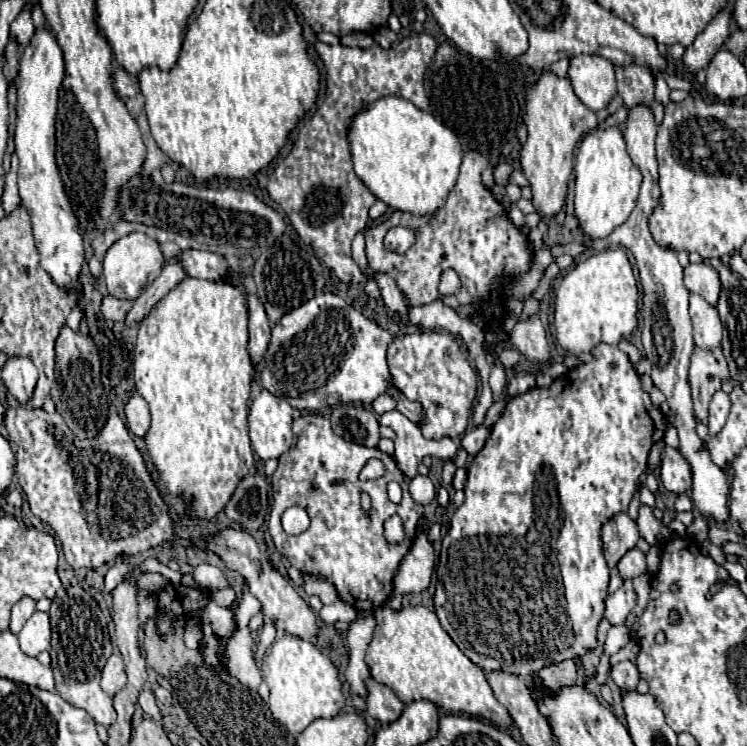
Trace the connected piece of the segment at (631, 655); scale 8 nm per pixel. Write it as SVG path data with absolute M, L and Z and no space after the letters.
M630 640L627 645L621 648L616 654L611 656L610 664L613 667L622 660L631 660L632 662L636 662L639 651L640 648L638 642L631 642Z

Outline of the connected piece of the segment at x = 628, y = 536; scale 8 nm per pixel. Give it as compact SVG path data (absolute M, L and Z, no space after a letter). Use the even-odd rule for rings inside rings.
M615 514L603 526L601 538L603 538L603 554L607 560L607 566L613 570L617 562L623 558L623 554L637 544L639 530L637 530L637 524L627 514Z

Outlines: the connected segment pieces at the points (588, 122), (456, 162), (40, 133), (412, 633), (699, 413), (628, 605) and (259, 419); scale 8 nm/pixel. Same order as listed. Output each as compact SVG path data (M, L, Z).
M543 72L539 82L533 90L525 92L527 98L527 142L521 148L521 168L525 178L531 184L531 202L535 206L533 214L527 214L527 224L539 224L543 218L555 218L567 198L567 182L573 172L573 158L575 146L579 144L581 136L593 130L599 124L593 110L583 106L583 102L575 96L567 78L557 78L551 72Z
M385 96L361 108L347 124L347 142L355 174L371 194L411 214L431 214L443 206L463 158L461 144L447 126L399 96Z
M49 28L35 30L29 44L23 48L17 78L17 128L15 152L19 156L19 196L33 222L33 236L41 254L41 266L53 280L67 288L79 290L79 272L83 264L83 238L77 230L77 220L69 210L69 200L55 162L55 114L57 92L65 76L63 54L55 34Z
M421 604L405 606L401 610L381 606L373 612L373 616L377 626L367 648L365 662L369 666L371 678L375 678L375 682L379 684L389 686L403 704L415 700L431 700L449 712L465 712L475 718L479 716L503 730L511 724L507 708L495 698L483 670L477 668L455 646L449 634L441 628L435 612L427 610Z
M697 346L691 356L689 366L689 388L693 396L695 416L707 424L707 406L717 390L721 390L723 382L731 382L731 374L727 370L727 360L723 358L721 346L715 350L703 350Z
M627 578L617 592L607 596L607 600L605 600L605 618L611 624L625 624L627 614L635 608L635 600L637 600L637 596L635 596L633 584Z
M261 390L251 406L249 406L249 438L251 448L261 460L279 458L283 452L289 450L293 442L291 434L291 406L273 396L267 390Z

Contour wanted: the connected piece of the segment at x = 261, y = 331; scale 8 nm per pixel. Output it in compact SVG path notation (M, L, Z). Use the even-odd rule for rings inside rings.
M247 292L247 310L249 310L249 354L253 364L259 364L269 344L271 324L267 322L267 314L255 292Z

